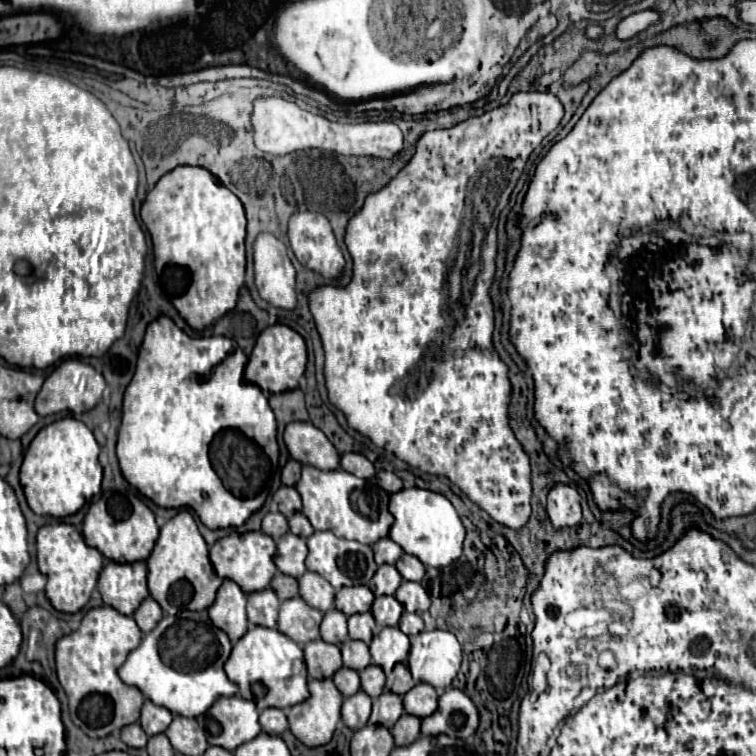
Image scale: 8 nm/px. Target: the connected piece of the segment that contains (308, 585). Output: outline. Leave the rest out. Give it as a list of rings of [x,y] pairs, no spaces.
[[[307,571],[301,579],[299,579],[299,595],[303,599],[307,599],[307,603],[311,603],[311,607],[319,607],[319,611],[327,611],[333,607],[333,599],[335,599],[335,589],[331,587],[331,583],[321,577],[319,573]]]

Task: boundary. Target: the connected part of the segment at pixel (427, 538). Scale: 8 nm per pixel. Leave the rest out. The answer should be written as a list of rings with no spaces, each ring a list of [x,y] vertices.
[[[403,489],[391,495],[391,513],[395,523],[389,531],[389,537],[403,547],[405,553],[417,557],[425,567],[443,567],[451,565],[463,551],[465,527],[447,497],[427,489]]]

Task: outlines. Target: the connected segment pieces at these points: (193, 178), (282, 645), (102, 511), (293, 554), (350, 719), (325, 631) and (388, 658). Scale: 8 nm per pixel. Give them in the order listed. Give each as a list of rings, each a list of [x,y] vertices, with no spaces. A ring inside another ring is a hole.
[[[181,165],[163,175],[149,191],[141,207],[141,219],[149,229],[155,253],[155,269],[167,299],[193,329],[205,329],[237,305],[239,289],[245,283],[245,209],[235,193],[231,193],[211,171],[203,167]]]
[[[251,625],[249,631],[235,643],[227,663],[227,677],[239,687],[239,693],[247,701],[255,701],[259,711],[267,707],[285,709],[297,705],[309,697],[307,691],[307,667],[303,649],[279,629],[267,629]]]
[[[103,491],[101,499],[89,507],[83,521],[85,541],[97,547],[107,559],[117,563],[145,561],[159,537],[153,511],[133,491]],[[111,505],[111,507],[109,507]]]
[[[287,533],[287,535],[277,539],[275,565],[281,573],[299,579],[307,571],[305,569],[305,557],[307,557],[305,539],[301,539],[293,533]]]
[[[357,691],[355,695],[351,695],[343,701],[341,715],[343,715],[343,723],[347,727],[361,729],[371,715],[371,697],[365,691]]]
[[[331,609],[325,613],[321,623],[321,639],[327,643],[341,645],[349,639],[347,635],[347,615],[339,609]]]
[[[385,627],[379,635],[373,637],[369,647],[373,663],[383,667],[385,673],[389,673],[395,667],[395,663],[407,661],[409,637],[399,627]]]

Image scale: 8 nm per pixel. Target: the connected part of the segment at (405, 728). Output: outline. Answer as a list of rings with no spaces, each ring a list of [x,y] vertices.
[[[403,713],[399,717],[399,721],[393,725],[391,733],[395,737],[395,745],[407,745],[407,743],[413,743],[419,735],[421,735],[421,719],[415,717],[415,715],[409,715],[409,713]]]

